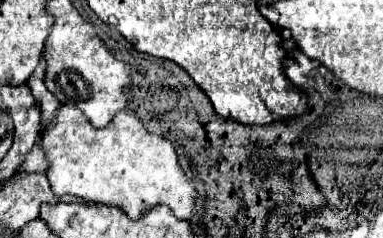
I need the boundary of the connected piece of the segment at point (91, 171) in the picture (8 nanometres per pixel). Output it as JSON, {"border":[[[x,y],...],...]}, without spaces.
{"border":[[[65,104],[41,134],[41,148],[49,162],[47,178],[57,196],[71,194],[89,202],[117,206],[133,220],[157,204],[169,206],[181,220],[187,220],[193,212],[195,188],[177,162],[175,146],[159,134],[149,134],[133,112],[121,110],[107,128],[93,128],[79,108]]]}

